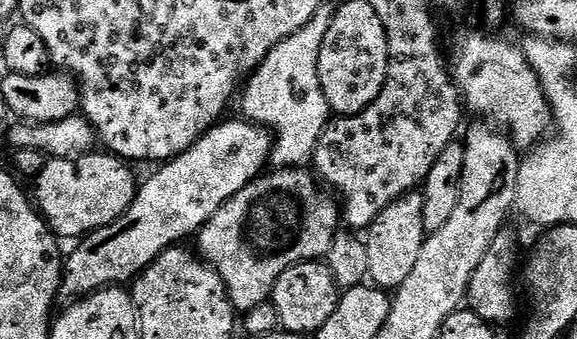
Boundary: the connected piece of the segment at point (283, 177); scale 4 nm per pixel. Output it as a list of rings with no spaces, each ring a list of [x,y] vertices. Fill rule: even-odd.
[[[271,168],[266,172],[254,178],[249,184],[245,184],[245,188],[241,188],[241,192],[237,192],[237,196],[233,196],[227,203],[220,208],[215,215],[211,217],[199,229],[197,241],[199,241],[198,253],[201,255],[204,262],[221,276],[221,280],[227,286],[227,291],[231,297],[231,303],[235,305],[236,311],[246,312],[257,308],[257,304],[268,301],[273,292],[273,288],[277,284],[277,280],[281,276],[281,272],[285,272],[285,268],[293,268],[293,264],[301,264],[302,262],[313,262],[316,260],[326,259],[329,248],[333,244],[335,235],[341,226],[341,210],[337,205],[334,197],[327,198],[328,191],[321,188],[317,181],[316,175],[307,168]]]

